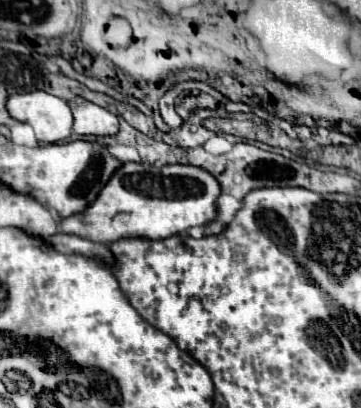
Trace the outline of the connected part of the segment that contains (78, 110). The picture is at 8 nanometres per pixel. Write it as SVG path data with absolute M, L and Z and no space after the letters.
M74 97L70 101L70 109L74 115L74 133L94 135L94 137L118 133L118 127L120 127L118 117L112 115L110 111L106 111L82 97Z

